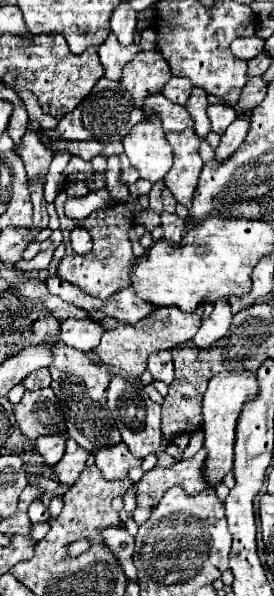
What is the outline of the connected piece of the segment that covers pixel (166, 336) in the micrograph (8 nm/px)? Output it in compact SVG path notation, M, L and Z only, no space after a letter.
M174 306L158 308L150 316L142 318L136 324L116 324L116 328L106 330L106 334L102 336L102 342L96 350L96 356L108 368L114 368L116 374L140 376L146 370L150 354L156 354L160 350L170 350L178 344L184 344L184 342L192 340L200 322L202 322L202 306L196 312L190 312L190 314L186 314L186 312L182 312Z

